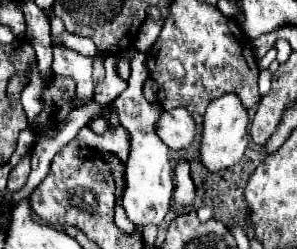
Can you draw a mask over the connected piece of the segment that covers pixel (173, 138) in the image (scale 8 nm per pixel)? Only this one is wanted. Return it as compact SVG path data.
M176 108L172 112L164 112L158 132L168 148L184 150L196 138L196 122L186 108Z

